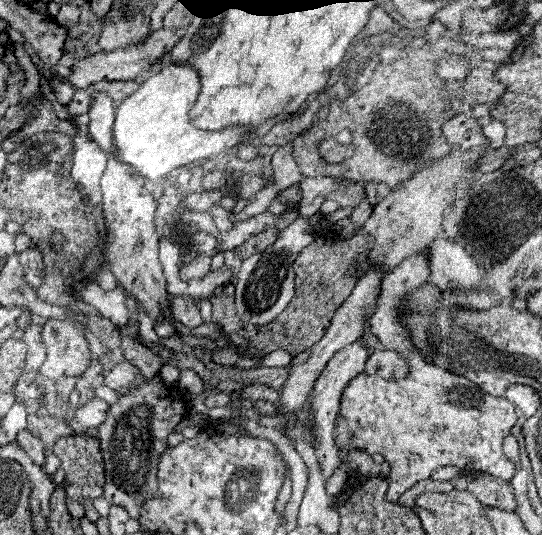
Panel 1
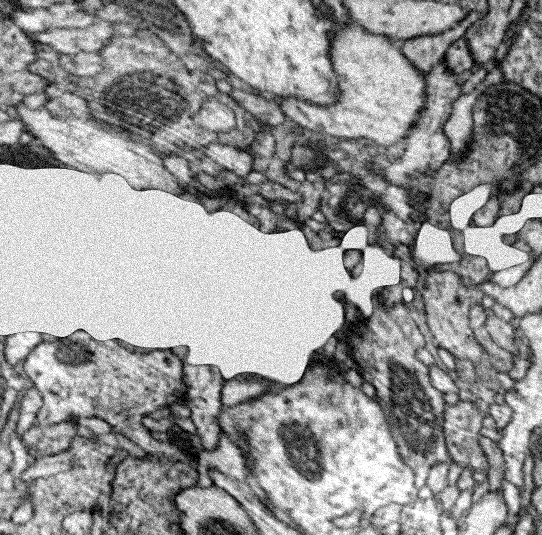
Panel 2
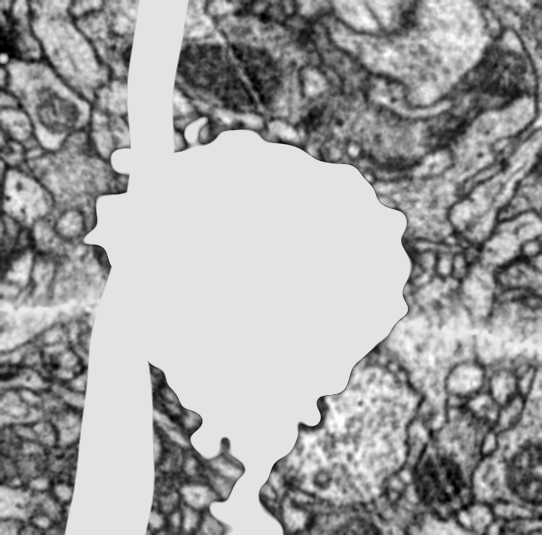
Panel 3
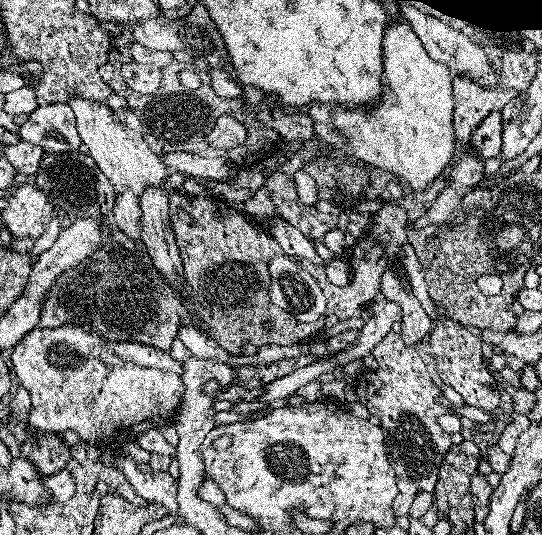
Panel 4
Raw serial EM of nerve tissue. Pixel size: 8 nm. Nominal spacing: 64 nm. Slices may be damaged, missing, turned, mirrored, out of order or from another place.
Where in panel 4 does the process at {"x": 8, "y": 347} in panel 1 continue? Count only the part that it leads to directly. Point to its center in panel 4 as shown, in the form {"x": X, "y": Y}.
{"x": 512, "y": 377}

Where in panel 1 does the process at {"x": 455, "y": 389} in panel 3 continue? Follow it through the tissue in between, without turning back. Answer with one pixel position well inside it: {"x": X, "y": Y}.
{"x": 92, "y": 415}

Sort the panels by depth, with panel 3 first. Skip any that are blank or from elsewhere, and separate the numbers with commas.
3, 4, 2, 1

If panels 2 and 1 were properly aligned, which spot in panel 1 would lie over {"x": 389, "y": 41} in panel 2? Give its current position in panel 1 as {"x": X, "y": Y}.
{"x": 152, "y": 71}

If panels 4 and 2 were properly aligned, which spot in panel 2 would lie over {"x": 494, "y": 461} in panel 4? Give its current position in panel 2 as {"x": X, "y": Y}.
{"x": 490, "y": 413}

